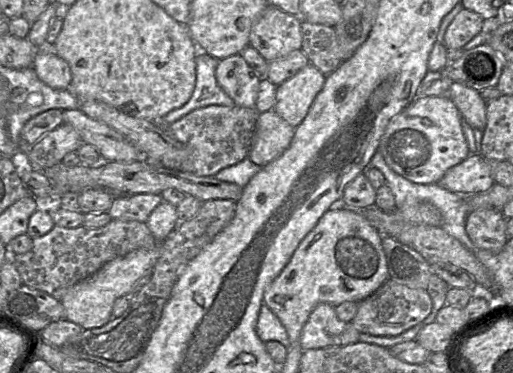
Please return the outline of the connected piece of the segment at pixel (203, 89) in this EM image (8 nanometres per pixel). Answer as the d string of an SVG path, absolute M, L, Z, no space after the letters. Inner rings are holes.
M202 51L198 52L196 56L196 82L192 96L186 104L167 113L161 124L168 126L191 111L210 105L236 106L232 98L222 90L216 81L215 71L218 62L219 60L215 57Z

